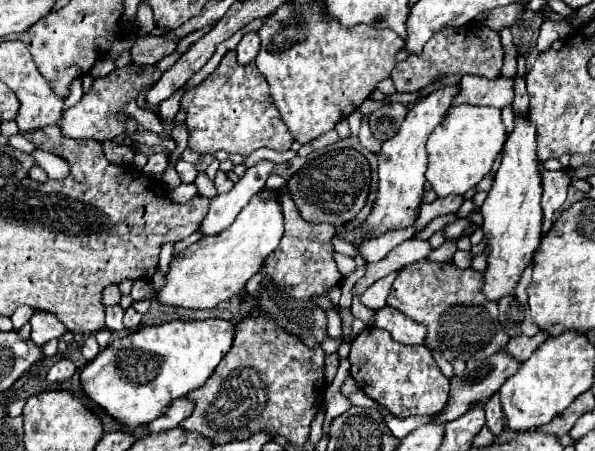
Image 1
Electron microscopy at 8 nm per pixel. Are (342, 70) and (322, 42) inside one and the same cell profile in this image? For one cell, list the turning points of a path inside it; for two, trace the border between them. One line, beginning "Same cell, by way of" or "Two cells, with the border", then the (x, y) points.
Same cell, by way of (339, 52), (331, 49)

